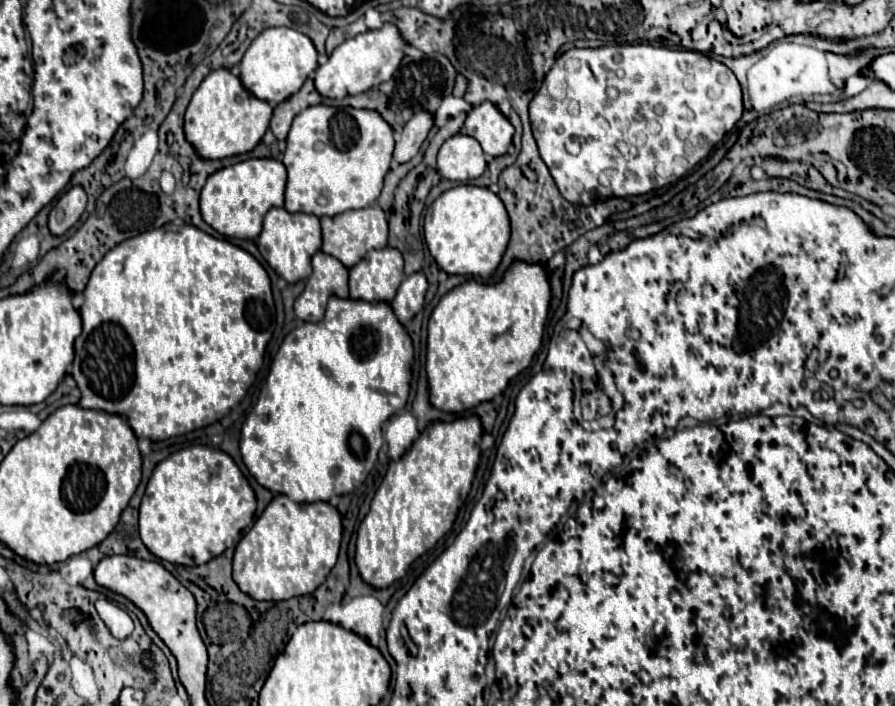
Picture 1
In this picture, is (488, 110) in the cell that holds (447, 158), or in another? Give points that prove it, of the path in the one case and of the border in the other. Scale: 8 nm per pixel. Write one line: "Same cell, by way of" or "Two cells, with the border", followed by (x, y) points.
Two cells, with the border (461, 131), (464, 134), (468, 134), (468, 136), (472, 136), (472, 138), (476, 138), (485, 155), (489, 158)

